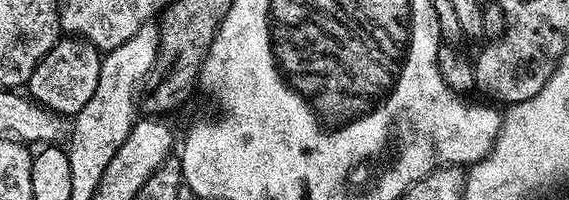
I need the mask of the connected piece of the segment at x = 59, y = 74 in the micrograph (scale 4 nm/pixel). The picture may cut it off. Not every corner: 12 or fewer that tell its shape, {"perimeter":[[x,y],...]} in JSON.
{"perimeter":[[61,37],[38,61],[26,91],[57,116],[94,97],[102,55]]}

